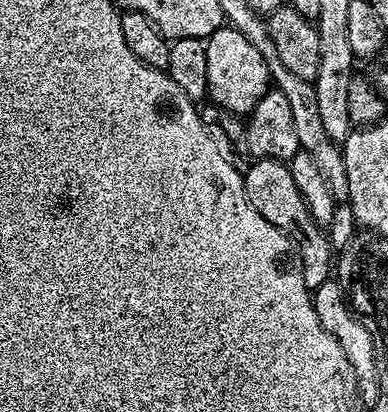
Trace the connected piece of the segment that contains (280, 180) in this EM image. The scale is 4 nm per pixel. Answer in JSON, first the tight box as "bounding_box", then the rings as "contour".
{"bounding_box":[243,159,333,293],"contour":[[[255,159],[243,175],[243,188],[248,201],[253,205],[253,209],[257,209],[257,213],[261,213],[261,217],[265,217],[265,221],[269,221],[269,225],[277,225],[277,229],[281,229],[281,233],[285,233],[291,238],[299,257],[299,264],[303,266],[301,277],[305,281],[307,288],[313,293],[326,279],[332,278],[333,248],[331,242],[327,240],[326,230],[319,227],[317,221],[313,221],[301,193],[297,189],[297,181],[293,181],[290,166],[282,159]]]}

